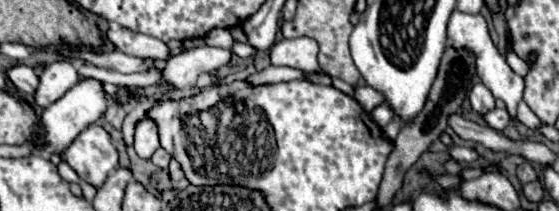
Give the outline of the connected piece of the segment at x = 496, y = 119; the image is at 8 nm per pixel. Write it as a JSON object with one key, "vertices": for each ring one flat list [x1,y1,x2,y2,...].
{"vertices":[[495,108,495,110,491,110,491,112,485,116,485,122,487,122,493,130,499,130,499,132,501,132,501,130,511,122,511,118,509,118,507,110]]}

